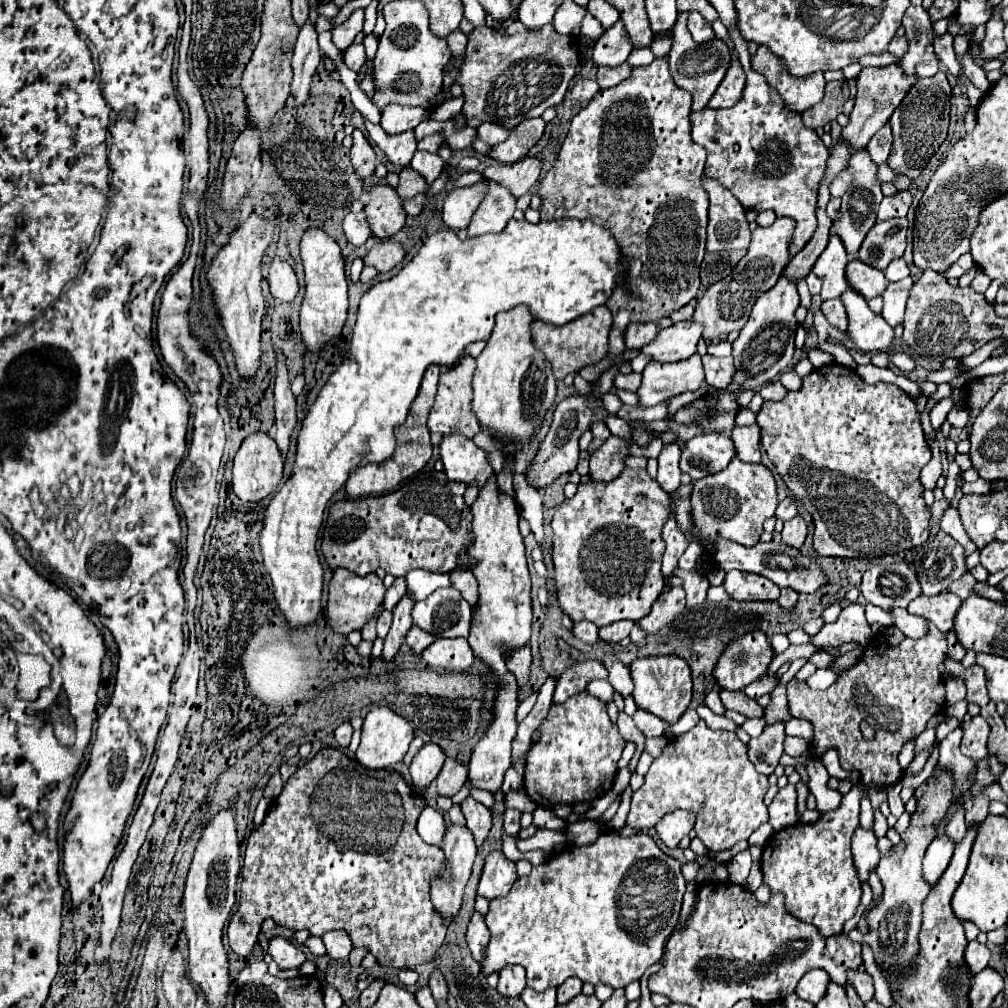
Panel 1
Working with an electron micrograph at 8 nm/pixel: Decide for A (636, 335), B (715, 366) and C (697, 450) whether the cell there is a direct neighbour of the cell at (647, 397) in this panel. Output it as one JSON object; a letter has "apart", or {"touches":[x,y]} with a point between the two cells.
{"A":"apart","B":{"touches":[703,369]},"C":"apart"}

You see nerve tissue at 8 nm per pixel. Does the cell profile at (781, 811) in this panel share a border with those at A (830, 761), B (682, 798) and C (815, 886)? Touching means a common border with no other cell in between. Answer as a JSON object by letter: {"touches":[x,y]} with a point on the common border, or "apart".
{"A":"apart","B":{"touches":[768,813]},"C":{"touches":[786,827]}}

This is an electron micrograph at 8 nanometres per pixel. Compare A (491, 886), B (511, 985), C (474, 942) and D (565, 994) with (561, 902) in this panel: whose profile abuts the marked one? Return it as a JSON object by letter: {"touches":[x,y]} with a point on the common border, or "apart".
{"A":{"touches":[507,892]},"B":{"touches":[522,966]},"C":{"touches":[488,939]},"D":{"touches":[570,977]}}

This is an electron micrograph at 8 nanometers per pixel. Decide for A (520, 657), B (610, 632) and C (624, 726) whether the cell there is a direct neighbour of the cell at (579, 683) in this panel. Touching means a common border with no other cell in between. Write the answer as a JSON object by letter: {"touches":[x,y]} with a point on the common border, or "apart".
{"A":"apart","B":"apart","C":"apart"}

